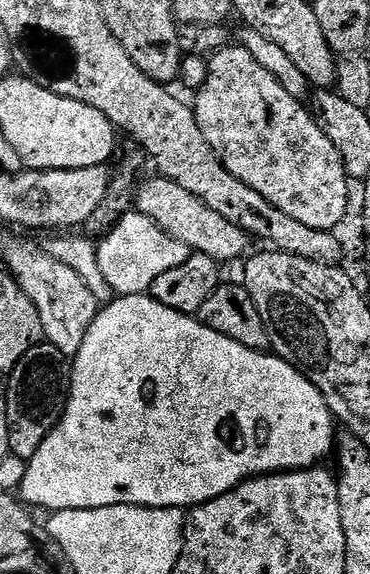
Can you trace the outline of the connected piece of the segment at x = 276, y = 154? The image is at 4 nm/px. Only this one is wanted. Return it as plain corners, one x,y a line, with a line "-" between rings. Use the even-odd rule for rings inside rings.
229,44
217,50
208,58
207,80
193,99
194,115
200,124
200,132
204,132
204,140
216,152
216,156
248,188
260,192
268,204
280,208
292,220
300,220
300,224
308,224
308,228
333,231
334,226
342,222
346,209
350,206
351,179
344,168
344,160
340,152
336,152
336,144
328,140
328,136
315,115
305,110
299,99
288,96
284,88
280,88
280,80
268,72
252,57
241,44

